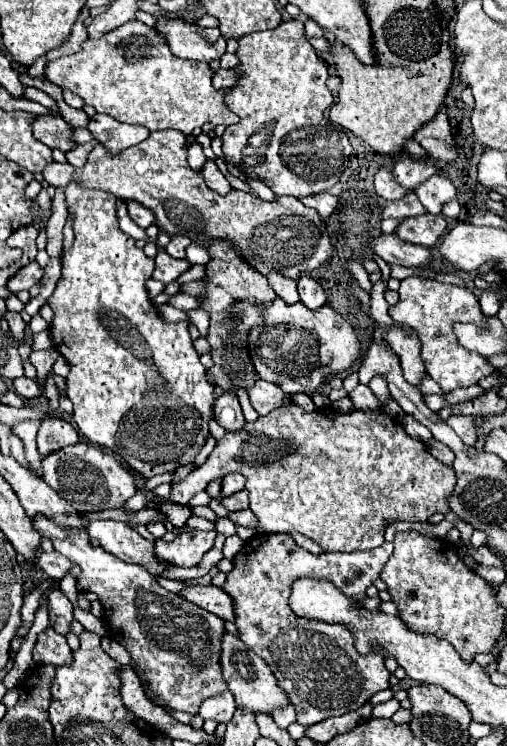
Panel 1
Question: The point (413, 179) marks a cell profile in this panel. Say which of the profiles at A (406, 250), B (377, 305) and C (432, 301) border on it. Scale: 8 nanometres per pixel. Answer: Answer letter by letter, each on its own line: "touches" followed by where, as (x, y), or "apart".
A: apart
B: apart
C: apart

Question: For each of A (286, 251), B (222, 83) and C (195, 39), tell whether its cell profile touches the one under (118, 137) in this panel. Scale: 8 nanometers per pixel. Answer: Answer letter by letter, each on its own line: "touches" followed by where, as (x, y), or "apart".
A: touches (123, 149)
B: apart
C: apart

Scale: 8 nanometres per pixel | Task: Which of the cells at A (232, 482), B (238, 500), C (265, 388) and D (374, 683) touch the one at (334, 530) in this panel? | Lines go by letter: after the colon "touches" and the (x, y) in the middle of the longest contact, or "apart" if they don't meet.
A: touches (240, 473)
B: touches (248, 497)
C: touches (275, 409)
D: touches (354, 550)

